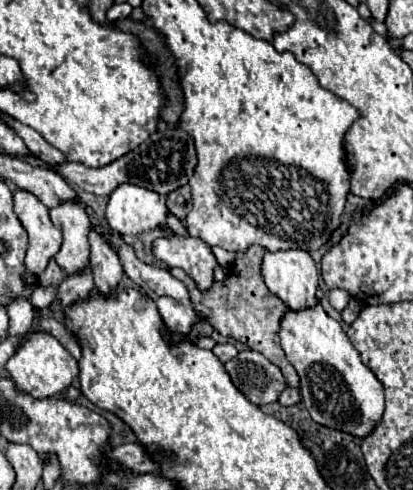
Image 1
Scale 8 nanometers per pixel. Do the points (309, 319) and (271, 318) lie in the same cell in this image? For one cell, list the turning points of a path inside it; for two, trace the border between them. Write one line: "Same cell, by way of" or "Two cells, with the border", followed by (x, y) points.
Two cells, with the border (286, 311), (283, 320), (281, 320), (281, 346), (285, 351), (289, 364), (297, 371), (300, 389)

